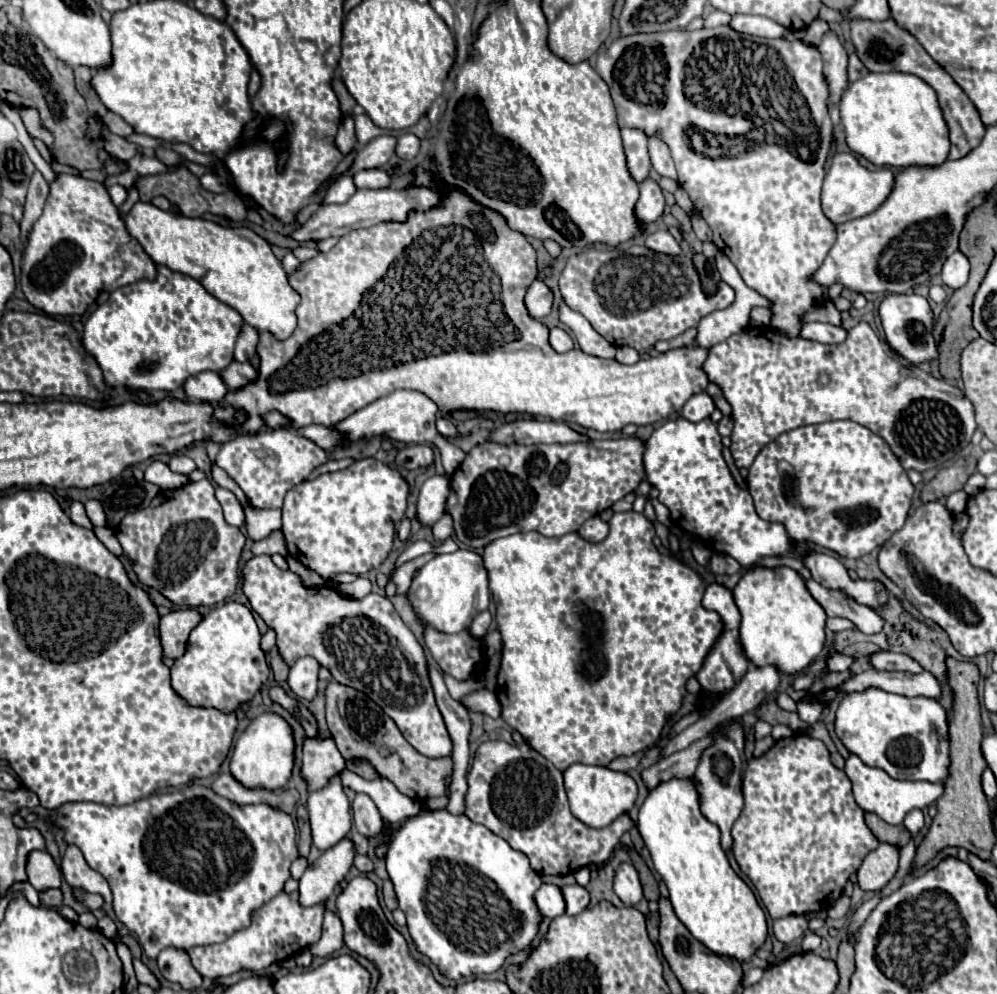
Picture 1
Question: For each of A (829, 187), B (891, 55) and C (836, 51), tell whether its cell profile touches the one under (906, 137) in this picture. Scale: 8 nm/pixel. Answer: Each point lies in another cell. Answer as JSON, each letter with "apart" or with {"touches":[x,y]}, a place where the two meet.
{"A":{"touches":[851,152]},"B":{"touches":[932,89]},"C":{"touches":[842,92]}}

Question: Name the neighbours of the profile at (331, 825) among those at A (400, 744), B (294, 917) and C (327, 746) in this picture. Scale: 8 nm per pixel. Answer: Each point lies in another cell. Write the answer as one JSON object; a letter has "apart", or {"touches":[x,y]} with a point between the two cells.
{"A":"apart","B":"apart","C":{"touches":[326,782]}}

